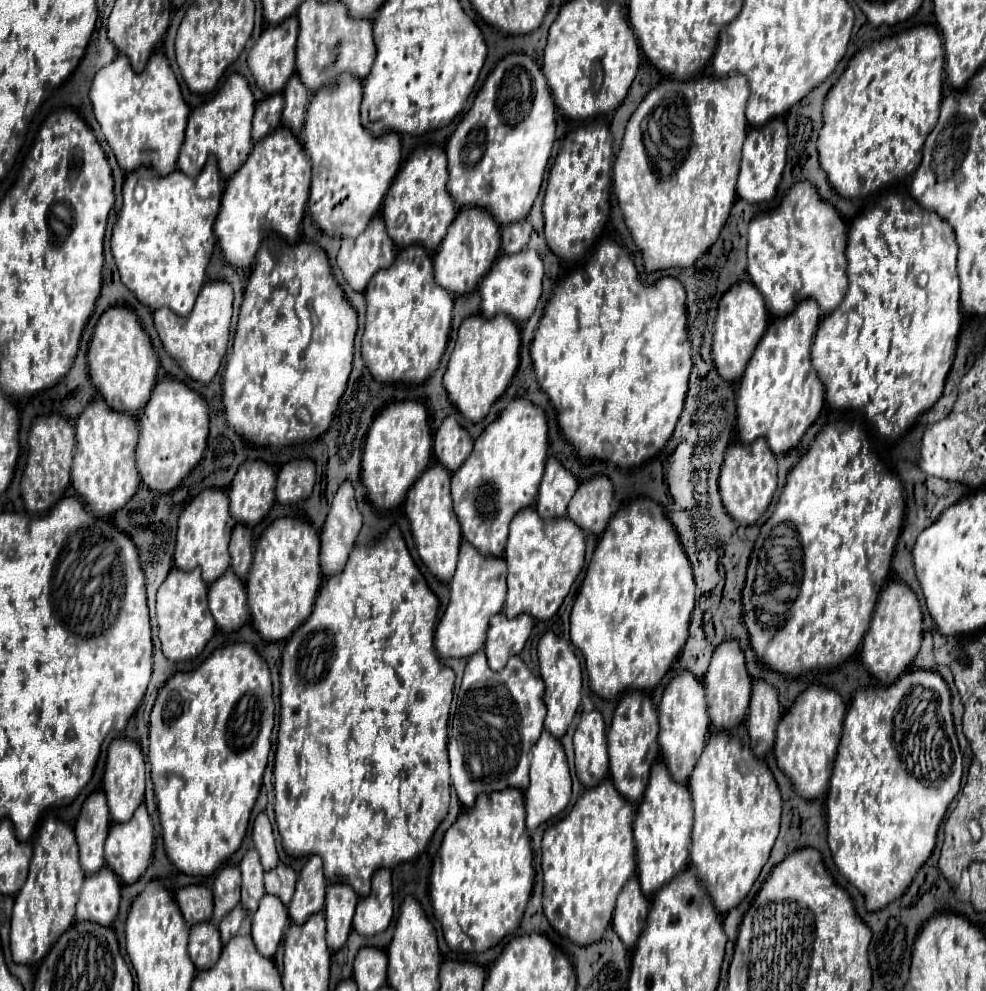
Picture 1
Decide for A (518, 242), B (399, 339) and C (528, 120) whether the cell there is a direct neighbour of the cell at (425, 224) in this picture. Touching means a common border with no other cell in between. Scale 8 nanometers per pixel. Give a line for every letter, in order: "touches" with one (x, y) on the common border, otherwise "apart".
A: apart
B: touches (417, 243)
C: touches (448, 179)

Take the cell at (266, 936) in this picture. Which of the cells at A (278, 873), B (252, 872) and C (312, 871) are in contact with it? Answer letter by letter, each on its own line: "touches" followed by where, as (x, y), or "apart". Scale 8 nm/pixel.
A: touches (277, 897)
B: touches (257, 904)
C: touches (288, 914)

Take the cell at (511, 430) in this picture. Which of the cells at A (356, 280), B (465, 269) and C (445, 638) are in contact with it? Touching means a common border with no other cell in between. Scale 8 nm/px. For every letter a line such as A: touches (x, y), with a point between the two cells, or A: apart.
A: apart
B: apart
C: touches (479, 550)

